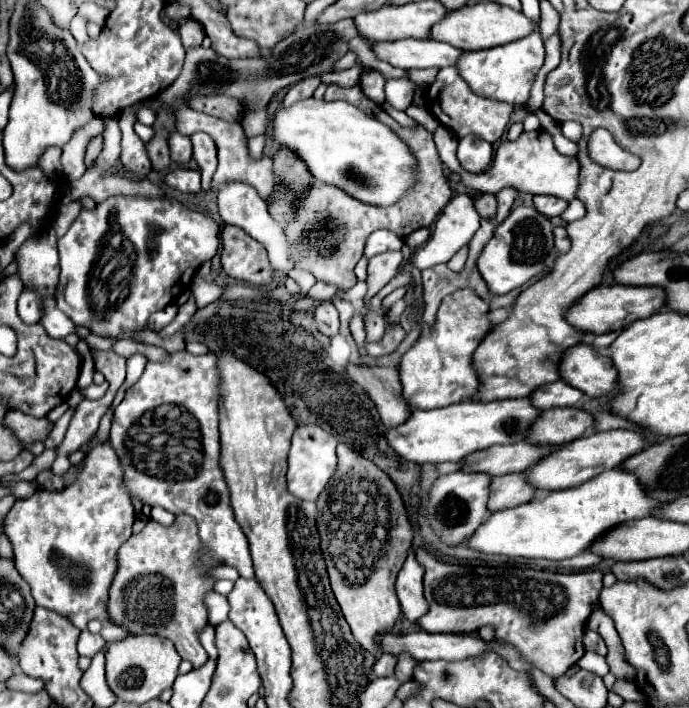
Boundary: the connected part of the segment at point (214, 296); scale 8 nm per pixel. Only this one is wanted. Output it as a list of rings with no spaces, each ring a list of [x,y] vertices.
[[[197,274],[192,284],[192,294],[196,295],[195,302],[198,308],[203,308],[217,300],[219,300],[223,288],[206,282],[202,275]]]

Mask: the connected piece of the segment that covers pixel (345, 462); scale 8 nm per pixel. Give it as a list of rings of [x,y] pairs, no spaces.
[[[345,443],[337,445],[337,457],[339,463],[335,475],[317,499],[321,553],[331,589],[355,641],[375,653],[371,637],[383,629],[391,631],[401,613],[395,597],[395,579],[407,559],[413,527],[407,521],[403,501],[393,481],[375,463],[361,457]]]

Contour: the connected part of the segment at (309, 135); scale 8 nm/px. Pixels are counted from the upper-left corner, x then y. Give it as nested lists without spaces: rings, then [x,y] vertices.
[[[309,97],[309,99],[297,101],[291,107],[281,105],[271,119],[271,127],[273,127],[273,143],[279,149],[287,149],[295,153],[307,165],[307,171],[311,173],[311,177],[323,183],[335,185],[363,203],[387,207],[395,203],[415,179],[415,159],[411,157],[407,145],[381,121],[367,117],[361,109],[357,109],[355,105],[349,105],[347,101],[325,103],[323,99]]]

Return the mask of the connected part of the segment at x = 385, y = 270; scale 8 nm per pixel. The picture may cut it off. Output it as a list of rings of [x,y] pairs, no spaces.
[[[391,251],[391,253],[383,253],[383,255],[375,255],[369,259],[369,277],[367,277],[367,285],[369,285],[369,291],[363,299],[365,305],[369,305],[371,297],[381,291],[395,275],[397,275],[397,269],[403,261],[403,255],[401,251]]]

